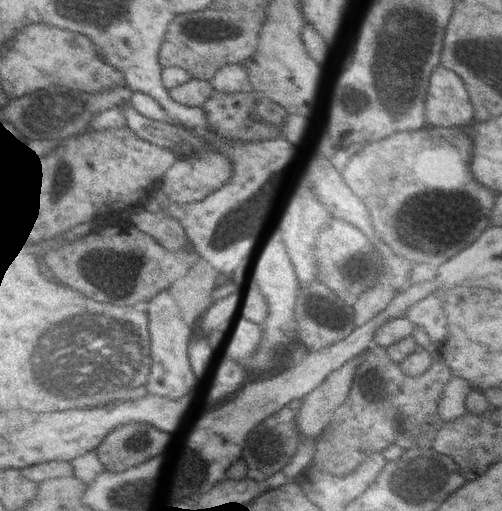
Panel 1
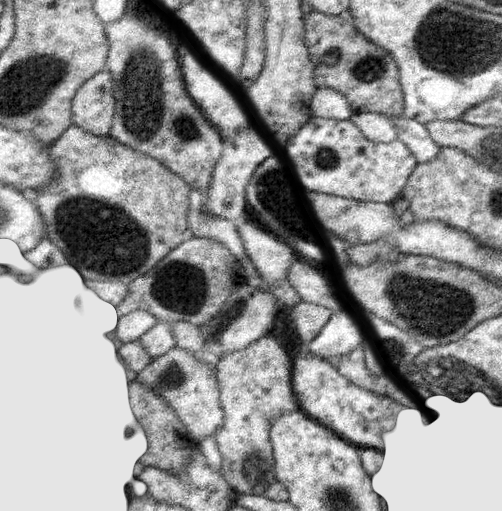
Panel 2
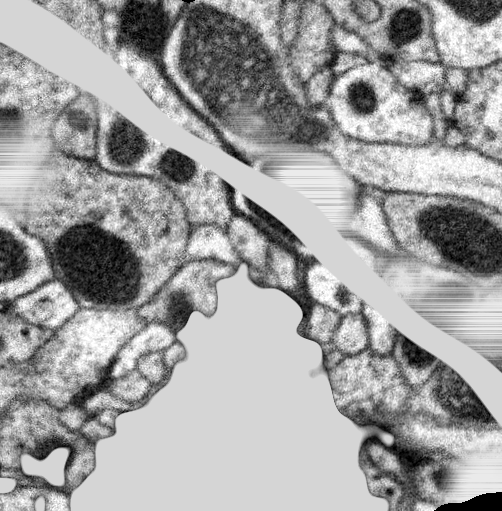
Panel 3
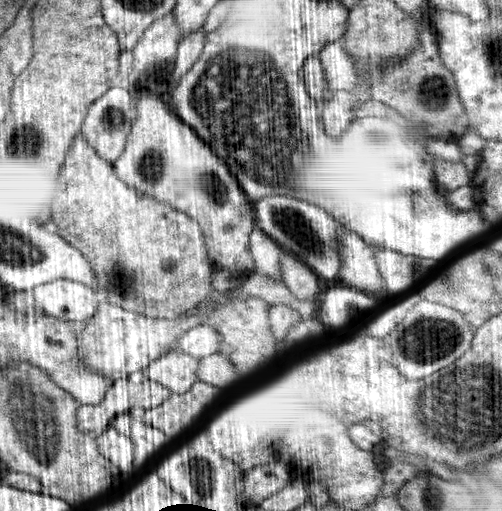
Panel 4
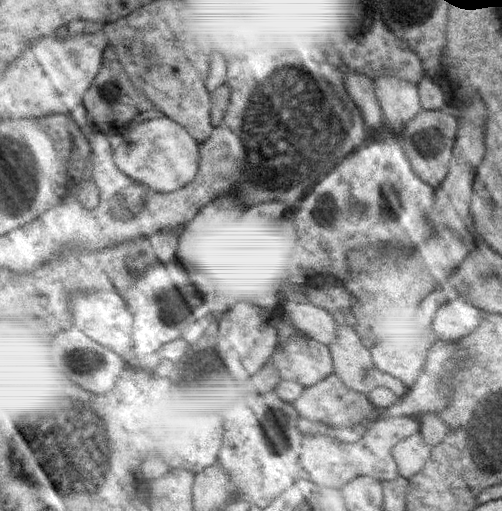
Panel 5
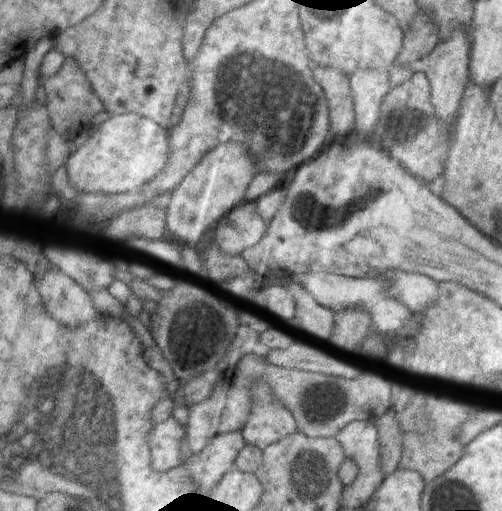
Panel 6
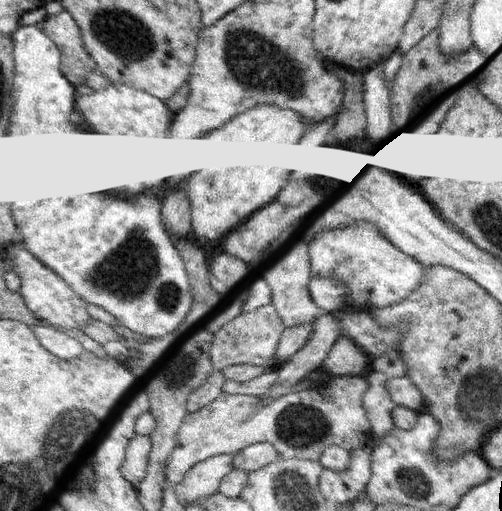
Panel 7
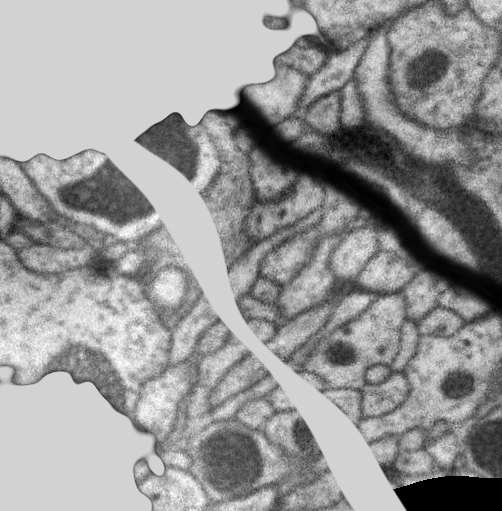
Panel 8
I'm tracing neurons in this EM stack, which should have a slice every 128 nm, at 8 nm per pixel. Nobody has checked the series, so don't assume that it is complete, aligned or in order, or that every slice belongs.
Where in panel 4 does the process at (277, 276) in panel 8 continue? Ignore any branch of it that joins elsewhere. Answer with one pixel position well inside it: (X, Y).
(218, 370)

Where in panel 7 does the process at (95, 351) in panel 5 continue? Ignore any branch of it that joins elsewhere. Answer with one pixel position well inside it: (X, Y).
(63, 347)

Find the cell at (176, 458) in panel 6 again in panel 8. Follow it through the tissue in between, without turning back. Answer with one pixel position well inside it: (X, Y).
(158, 407)

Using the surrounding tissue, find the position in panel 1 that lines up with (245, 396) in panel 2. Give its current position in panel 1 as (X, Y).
(292, 378)

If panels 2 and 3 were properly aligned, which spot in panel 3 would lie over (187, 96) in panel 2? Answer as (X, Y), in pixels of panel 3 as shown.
(183, 95)

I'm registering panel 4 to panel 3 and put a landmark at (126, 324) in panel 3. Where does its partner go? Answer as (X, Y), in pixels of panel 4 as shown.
(145, 333)

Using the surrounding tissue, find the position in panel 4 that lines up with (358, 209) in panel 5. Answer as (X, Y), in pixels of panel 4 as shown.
(186, 196)

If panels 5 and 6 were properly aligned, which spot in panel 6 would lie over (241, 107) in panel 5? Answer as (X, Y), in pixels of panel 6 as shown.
(216, 94)

